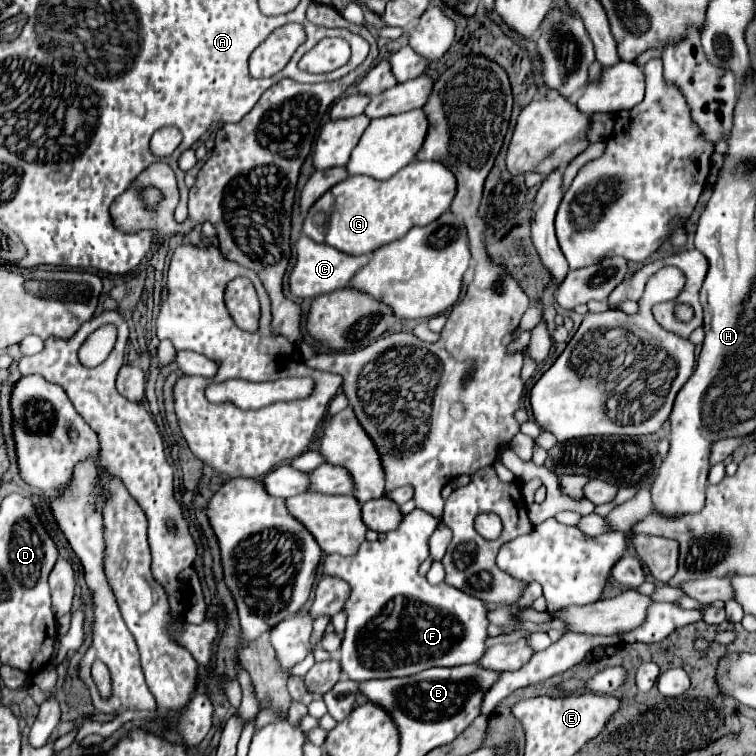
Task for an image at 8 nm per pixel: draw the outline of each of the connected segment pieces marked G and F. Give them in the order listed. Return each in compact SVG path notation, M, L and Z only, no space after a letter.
M412 160L390 180L348 176L314 202L304 218L304 234L346 254L370 254L402 238L412 226L426 226L440 218L450 208L454 192L454 174L442 162Z
M412 510L410 514L404 516L402 524L388 532L382 540L376 540L376 542L368 542L364 540L358 548L358 552L354 556L338 556L338 554L332 554L332 556L326 556L324 560L324 572L326 574L332 574L332 576L338 576L342 580L346 580L352 588L350 592L350 598L346 602L346 612L348 612L348 622L346 622L346 632L344 632L344 640L342 640L342 648L340 648L340 664L342 664L342 672L348 674L350 680L378 680L378 678L398 678L398 676L414 676L418 672L424 672L428 668L434 668L434 666L462 666L462 664L474 664L482 658L482 652L486 652L486 640L488 640L488 608L482 600L454 588L454 586L448 586L448 584L438 584L438 586L432 586L428 584L428 580L424 576L418 574L418 566L428 558L428 538L430 534L436 530L438 526L438 520L432 518L430 514L422 512L422 510Z

